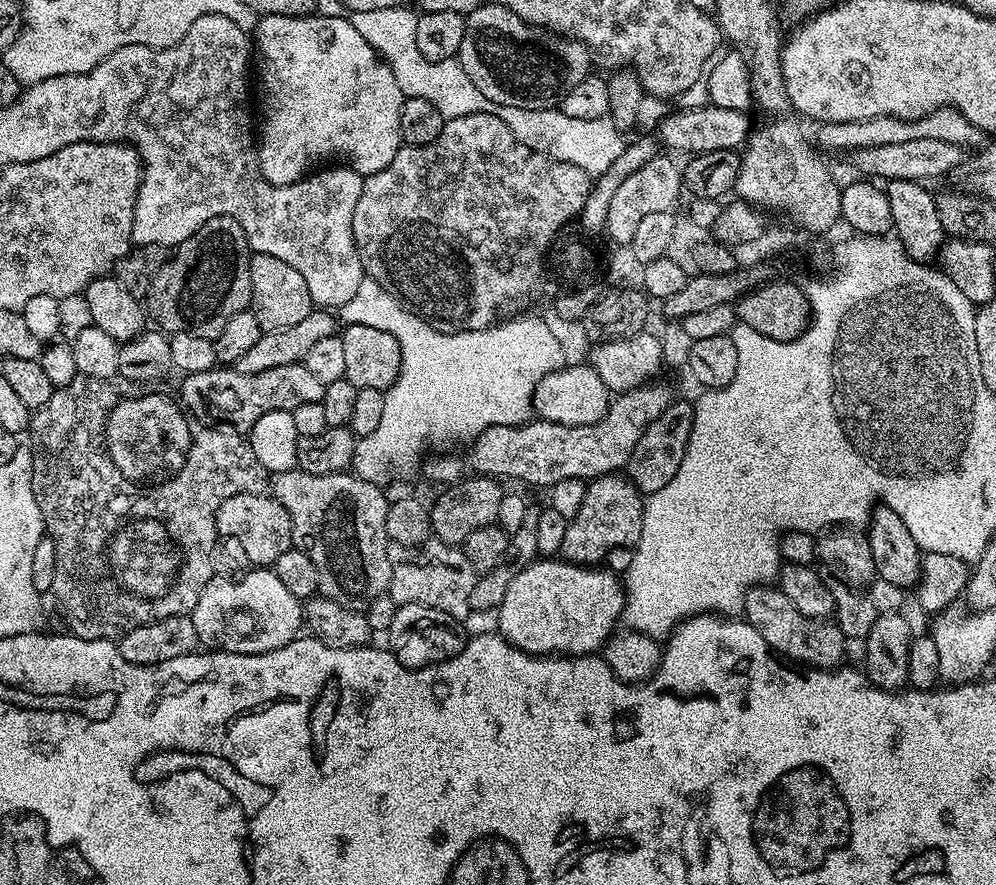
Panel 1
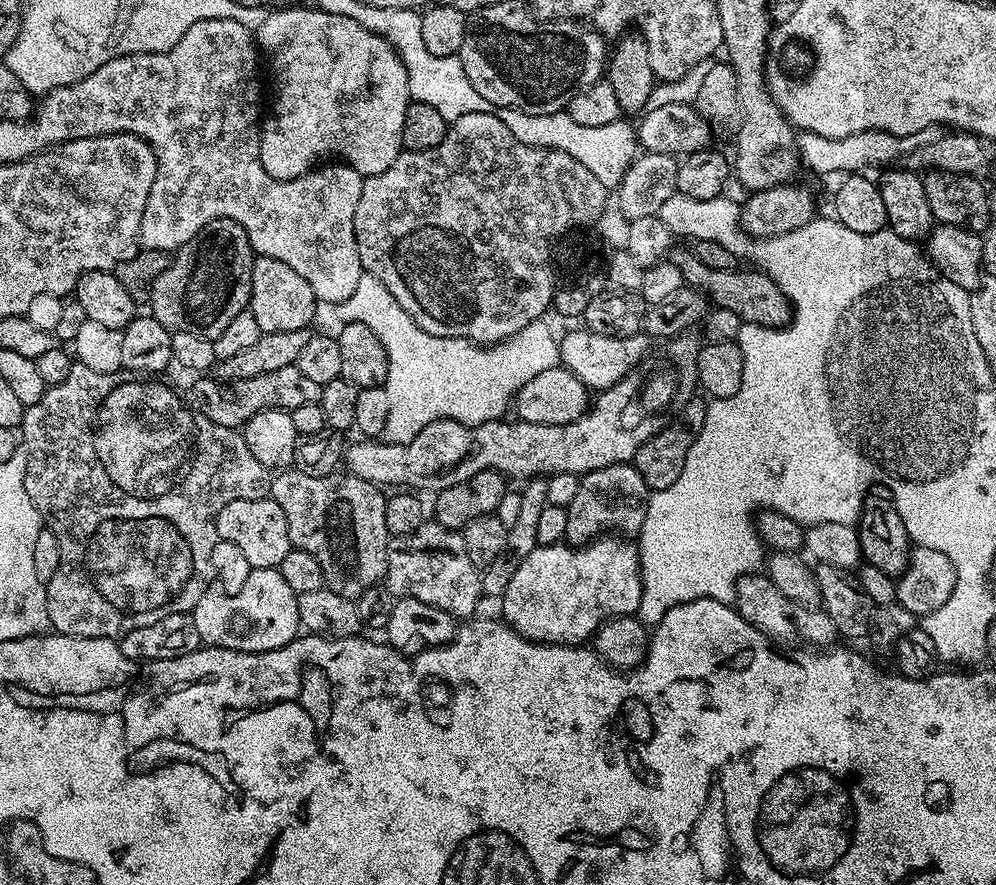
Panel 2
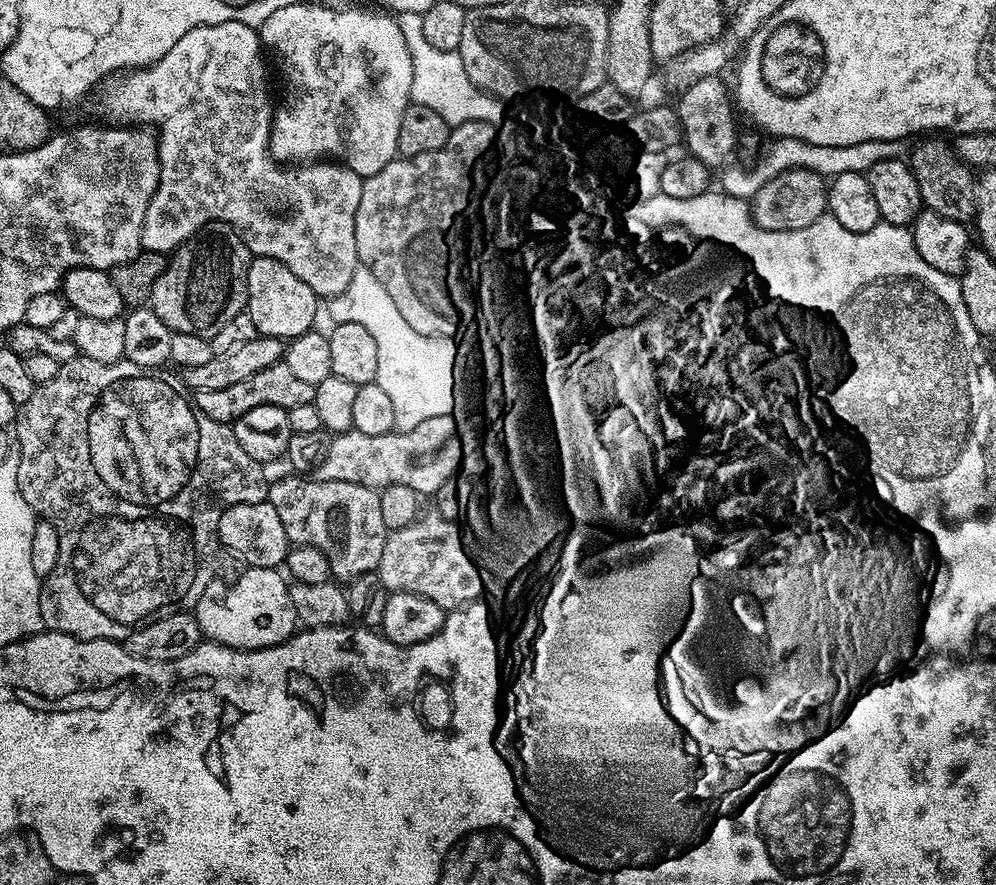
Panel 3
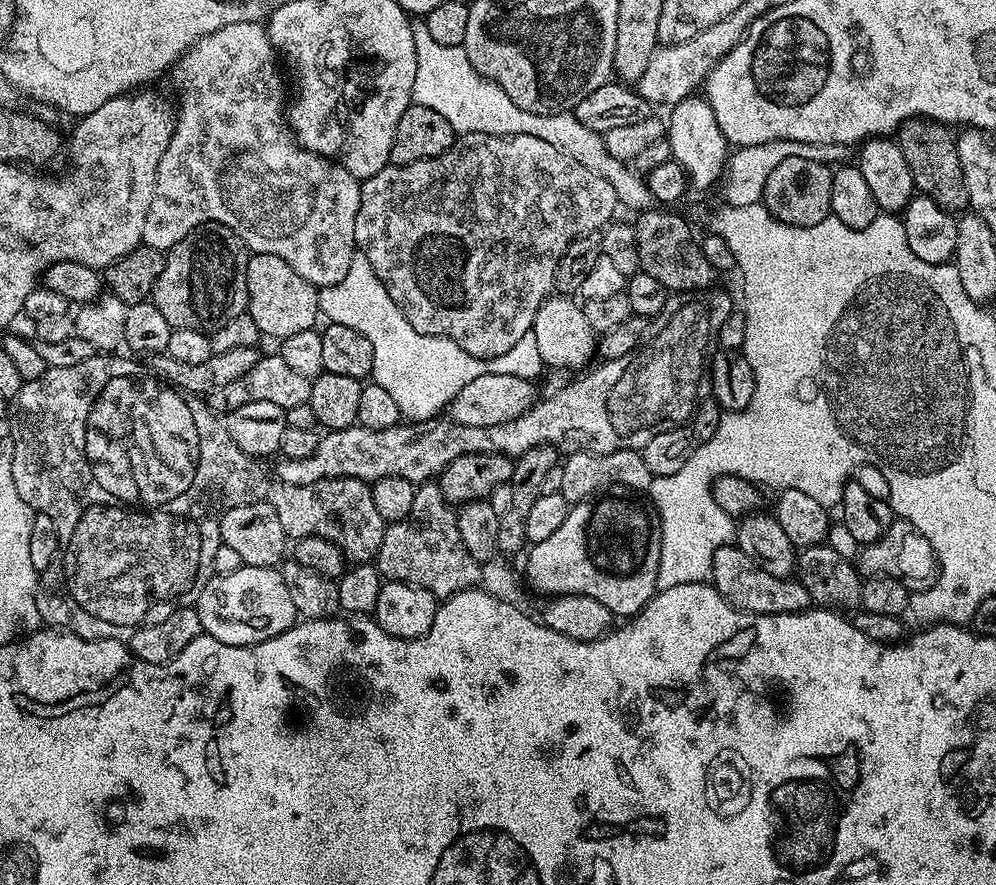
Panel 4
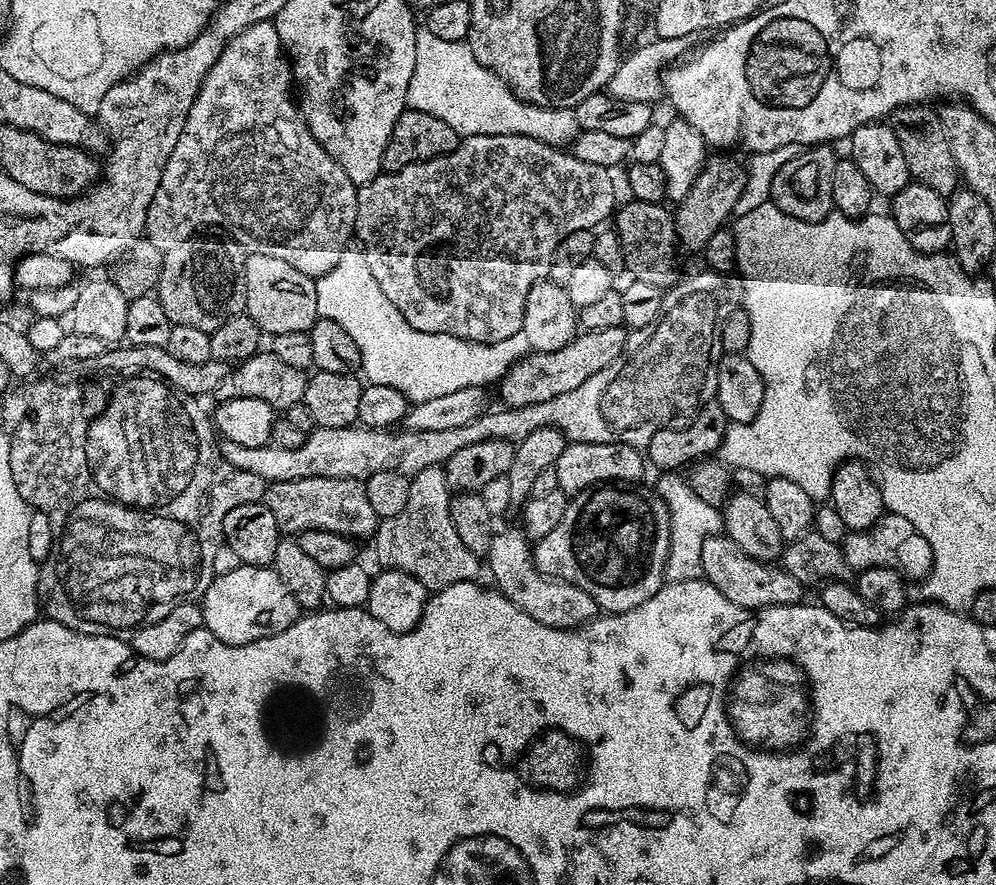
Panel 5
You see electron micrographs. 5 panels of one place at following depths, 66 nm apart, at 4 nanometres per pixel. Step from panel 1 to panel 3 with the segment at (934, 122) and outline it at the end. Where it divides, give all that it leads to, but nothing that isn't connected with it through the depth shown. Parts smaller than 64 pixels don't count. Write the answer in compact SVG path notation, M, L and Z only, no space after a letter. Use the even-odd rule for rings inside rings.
M776 138L771 143L772 145L761 154L757 164L729 163L723 169L725 172L721 174L719 184L723 192L734 198L751 201L752 196L758 194L758 190L762 190L762 186L766 182L770 182L770 178L774 178L780 172L785 172L788 168L814 170L825 178L831 178L838 174L854 174L855 172L867 174L870 166L883 160L897 159L901 155L900 148L902 148L901 141L898 140L871 140L870 142L858 142L854 146L814 146L810 142L794 138Z

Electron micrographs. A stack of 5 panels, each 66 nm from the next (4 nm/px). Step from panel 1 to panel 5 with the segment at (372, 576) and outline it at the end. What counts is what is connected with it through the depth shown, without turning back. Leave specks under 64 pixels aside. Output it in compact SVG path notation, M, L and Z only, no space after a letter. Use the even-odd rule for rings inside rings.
M298 478L290 482L271 482L265 487L262 503L274 514L281 533L299 534L306 530L334 530L353 538L375 537L378 517L366 498L362 480L350 478Z

